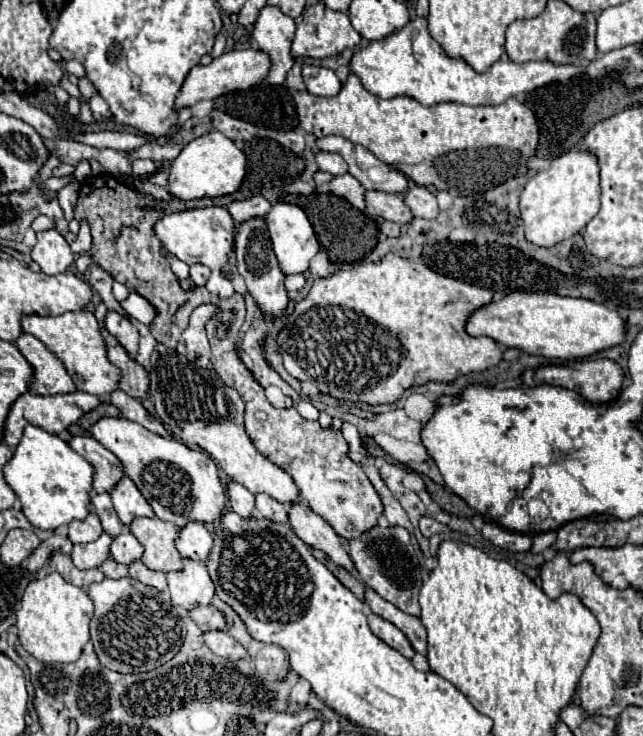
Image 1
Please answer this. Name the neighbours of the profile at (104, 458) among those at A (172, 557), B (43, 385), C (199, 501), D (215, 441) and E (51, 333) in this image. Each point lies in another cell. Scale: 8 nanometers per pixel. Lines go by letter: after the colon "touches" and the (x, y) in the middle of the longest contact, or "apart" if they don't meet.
A: apart
B: apart
C: touches (109, 451)
D: apart
E: apart

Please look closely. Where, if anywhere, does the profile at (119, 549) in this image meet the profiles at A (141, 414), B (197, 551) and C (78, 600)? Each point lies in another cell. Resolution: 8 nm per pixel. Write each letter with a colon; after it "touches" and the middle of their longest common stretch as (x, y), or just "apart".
A: apart
B: apart
C: apart

